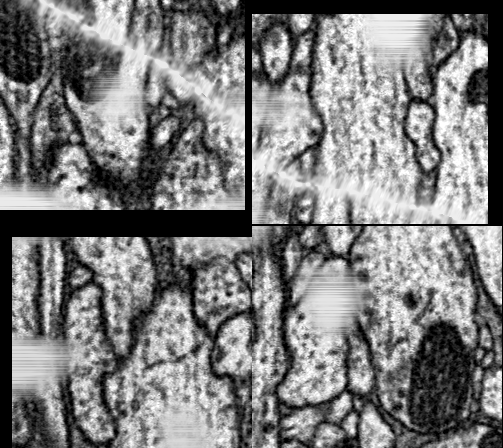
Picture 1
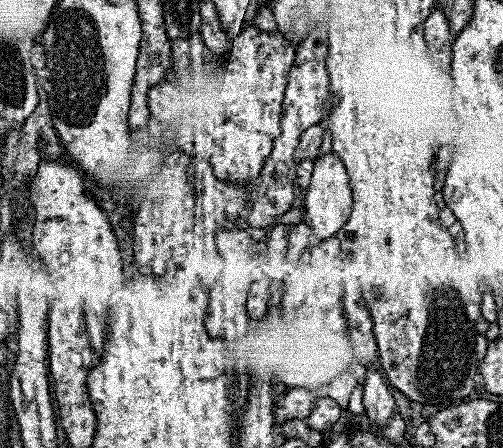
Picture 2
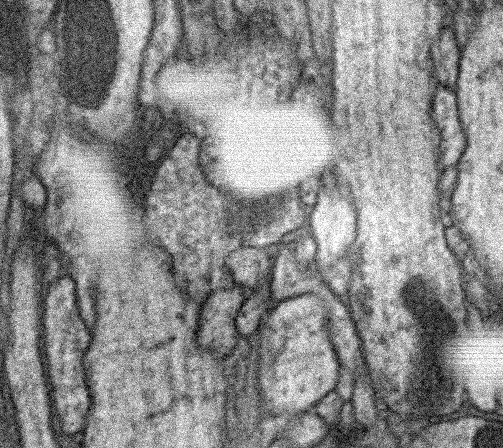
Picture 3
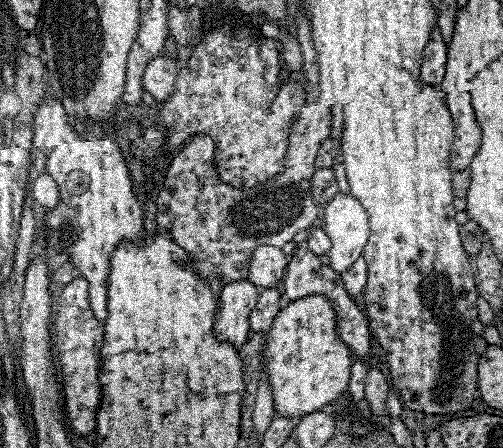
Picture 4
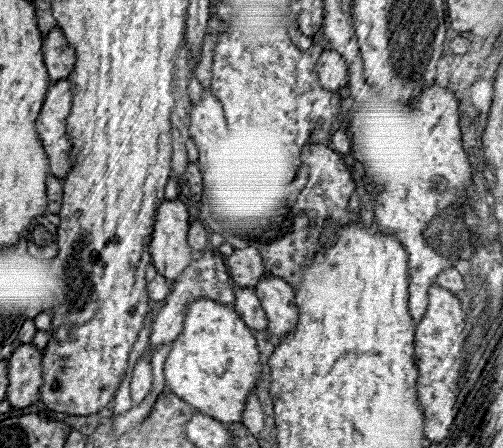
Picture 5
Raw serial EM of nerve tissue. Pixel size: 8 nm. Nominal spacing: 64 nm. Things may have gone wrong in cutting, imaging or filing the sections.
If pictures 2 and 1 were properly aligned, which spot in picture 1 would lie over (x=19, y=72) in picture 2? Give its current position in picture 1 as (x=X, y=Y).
(x=33, y=44)

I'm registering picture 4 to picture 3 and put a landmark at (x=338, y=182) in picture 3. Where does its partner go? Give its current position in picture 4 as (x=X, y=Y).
(x=351, y=180)

